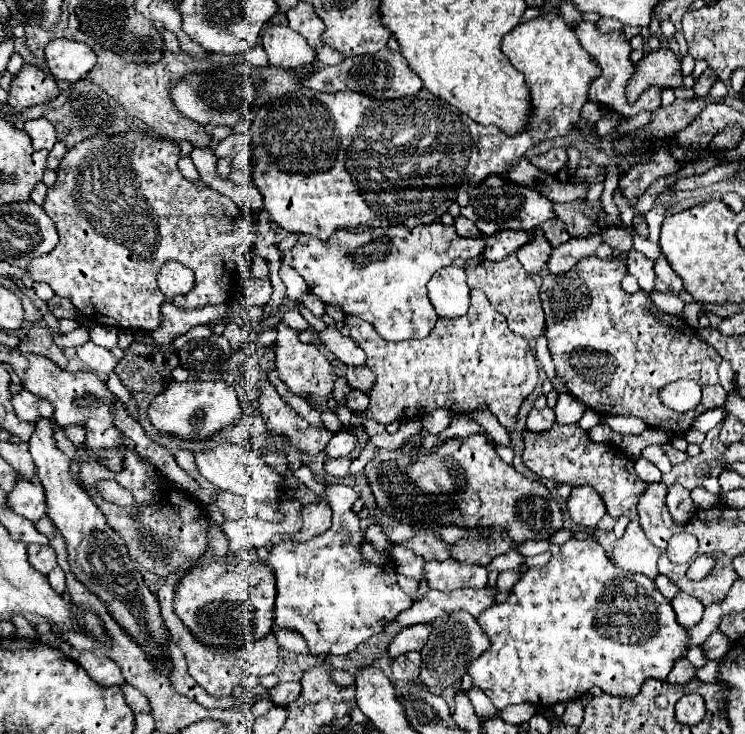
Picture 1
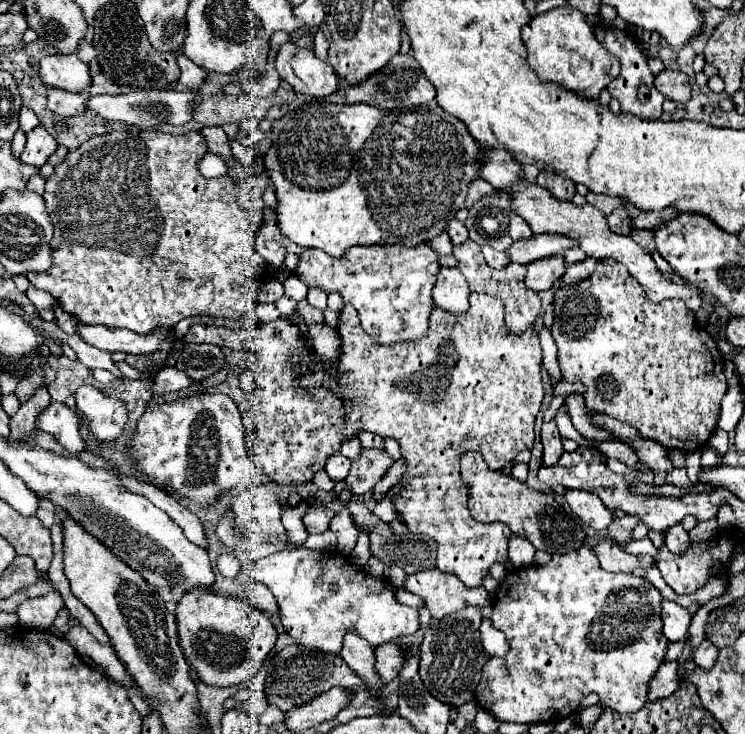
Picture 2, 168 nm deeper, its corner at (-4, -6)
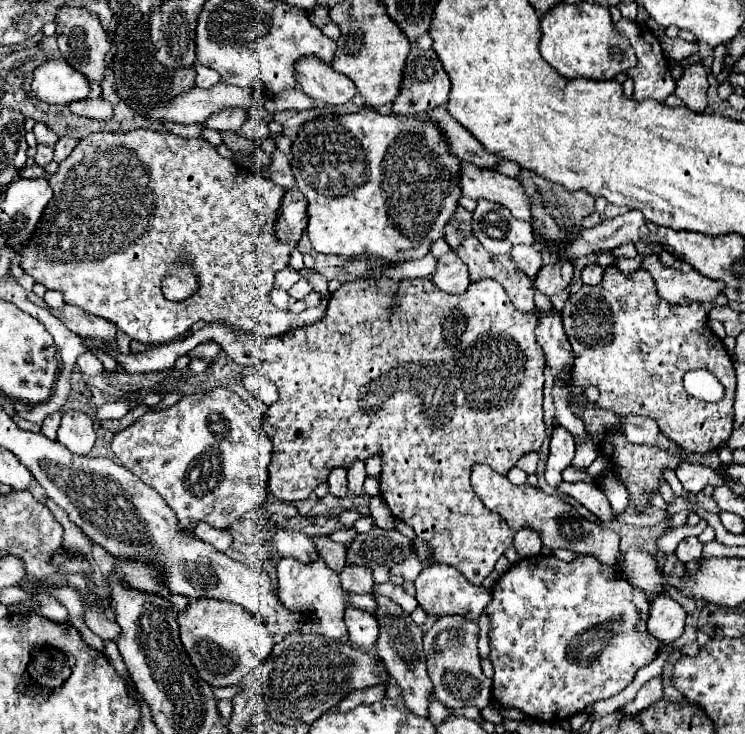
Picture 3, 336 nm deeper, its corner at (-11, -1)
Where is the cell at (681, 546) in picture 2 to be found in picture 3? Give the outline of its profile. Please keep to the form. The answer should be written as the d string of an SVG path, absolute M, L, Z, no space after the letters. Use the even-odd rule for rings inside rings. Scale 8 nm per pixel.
M688 536L688 538L684 538L684 540L678 544L678 548L676 548L676 552L674 552L674 554L678 556L678 560L680 560L680 562L698 560L698 558L700 558L700 554L702 554L702 544L698 542L698 538L696 538L696 536Z

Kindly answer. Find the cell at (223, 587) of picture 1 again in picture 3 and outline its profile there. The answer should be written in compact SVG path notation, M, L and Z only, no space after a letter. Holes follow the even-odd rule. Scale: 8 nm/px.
M194 600L186 612L178 616L180 640L196 666L198 674L210 686L234 686L244 680L260 662L268 658L274 646L274 638L266 624L244 612L244 608L224 600Z

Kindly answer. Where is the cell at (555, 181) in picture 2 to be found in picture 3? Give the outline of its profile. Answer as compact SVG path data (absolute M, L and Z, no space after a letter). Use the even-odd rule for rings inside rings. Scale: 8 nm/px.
M522 170L520 178L518 178L526 190L526 194L532 200L532 216L534 216L534 230L536 236L546 240L546 242L570 242L574 240L574 236L580 230L580 220L588 214L592 214L594 210L594 198L588 196L588 192L576 190L570 192L566 188L562 188L560 184L552 184L550 180L544 180L542 176L538 176L532 170Z

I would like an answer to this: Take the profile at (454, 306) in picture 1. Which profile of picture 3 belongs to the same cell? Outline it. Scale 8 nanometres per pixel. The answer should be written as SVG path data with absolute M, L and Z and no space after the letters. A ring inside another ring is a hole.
M448 252L438 260L438 268L432 276L432 282L448 294L464 294L470 286L468 268L456 256L456 252Z

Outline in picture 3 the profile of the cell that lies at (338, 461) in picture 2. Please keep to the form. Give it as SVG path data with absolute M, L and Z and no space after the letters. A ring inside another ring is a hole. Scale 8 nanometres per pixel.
M338 466L330 472L330 476L328 476L330 494L334 494L334 496L344 496L346 494L346 490L348 490L348 478L346 476L348 476L348 470L342 468L342 466Z

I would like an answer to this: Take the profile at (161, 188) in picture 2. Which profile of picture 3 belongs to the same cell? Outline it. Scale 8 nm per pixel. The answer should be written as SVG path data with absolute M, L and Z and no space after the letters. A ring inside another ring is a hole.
M130 130L130 132L94 132L88 138L80 140L78 146L72 150L72 154L60 162L58 172L48 176L48 182L54 190L54 198L48 202L44 216L36 228L36 234L32 236L32 244L28 244L20 256L22 256L22 270L26 274L30 274L36 282L44 284L48 290L58 290L64 294L66 304L70 306L78 306L84 312L90 312L94 316L100 316L114 322L120 330L124 330L132 340L144 342L144 344L164 344L174 340L176 336L188 332L188 328L198 322L214 322L214 320L224 320L226 324L244 330L244 332L252 332L252 336L264 340L264 338L272 338L272 336L282 336L288 330L308 324L308 322L316 322L324 318L326 306L316 306L316 308L306 308L300 314L290 314L288 310L278 310L274 308L274 304L268 300L268 292L272 290L274 284L274 274L278 270L282 270L284 266L288 266L288 256L290 252L296 248L296 244L280 244L274 238L274 222L276 222L276 212L280 208L280 200L284 196L284 190L280 186L276 186L272 180L260 178L252 172L242 170L240 166L236 166L232 160L222 158L216 148L204 140L202 136L198 138L182 138L176 136L172 132L154 132L154 130ZM176 262L190 262L196 278L198 278L198 290L182 302L172 302L168 298L164 298L162 294L162 282L164 276L168 274L170 266L174 266Z

